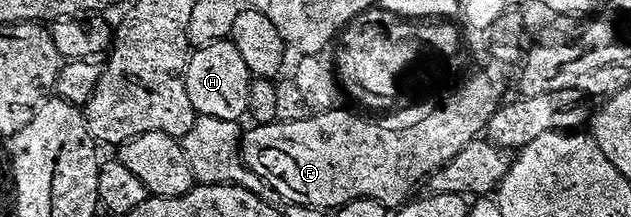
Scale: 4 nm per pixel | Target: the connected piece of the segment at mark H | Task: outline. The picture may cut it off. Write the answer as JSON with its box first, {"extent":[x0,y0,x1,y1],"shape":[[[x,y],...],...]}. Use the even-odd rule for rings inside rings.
{"extent":[185,40,250,122],"shape":[[[232,40],[198,46],[185,63],[187,100],[191,100],[198,115],[214,117],[216,120],[237,122],[241,117],[246,117],[250,81],[247,64],[243,64],[243,56],[239,56],[239,48]]]}

